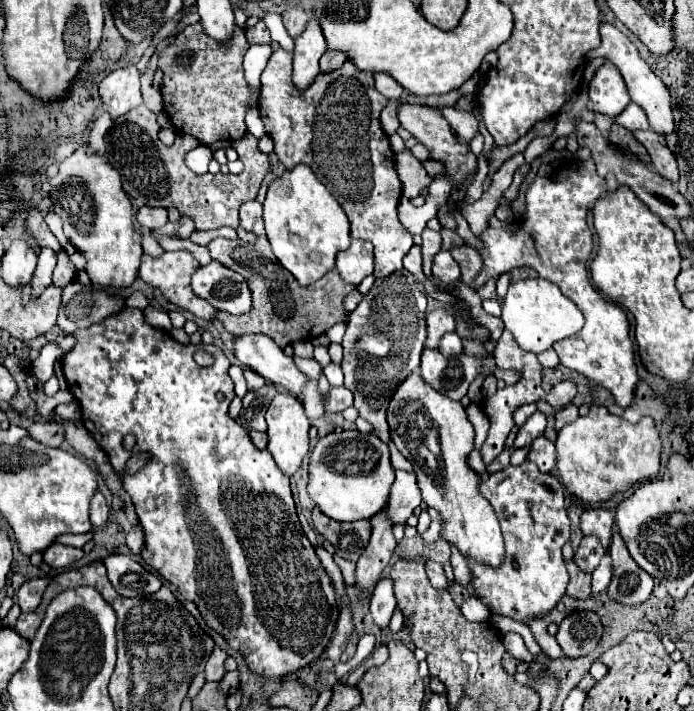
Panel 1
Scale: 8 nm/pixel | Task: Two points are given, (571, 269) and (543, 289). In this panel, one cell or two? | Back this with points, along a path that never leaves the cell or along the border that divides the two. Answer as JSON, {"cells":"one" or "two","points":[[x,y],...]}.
{"cells":"two","points":[[538,277],[554,282],[565,296],[568,296],[575,302],[585,317],[584,326],[577,334],[557,342],[553,347]]}

